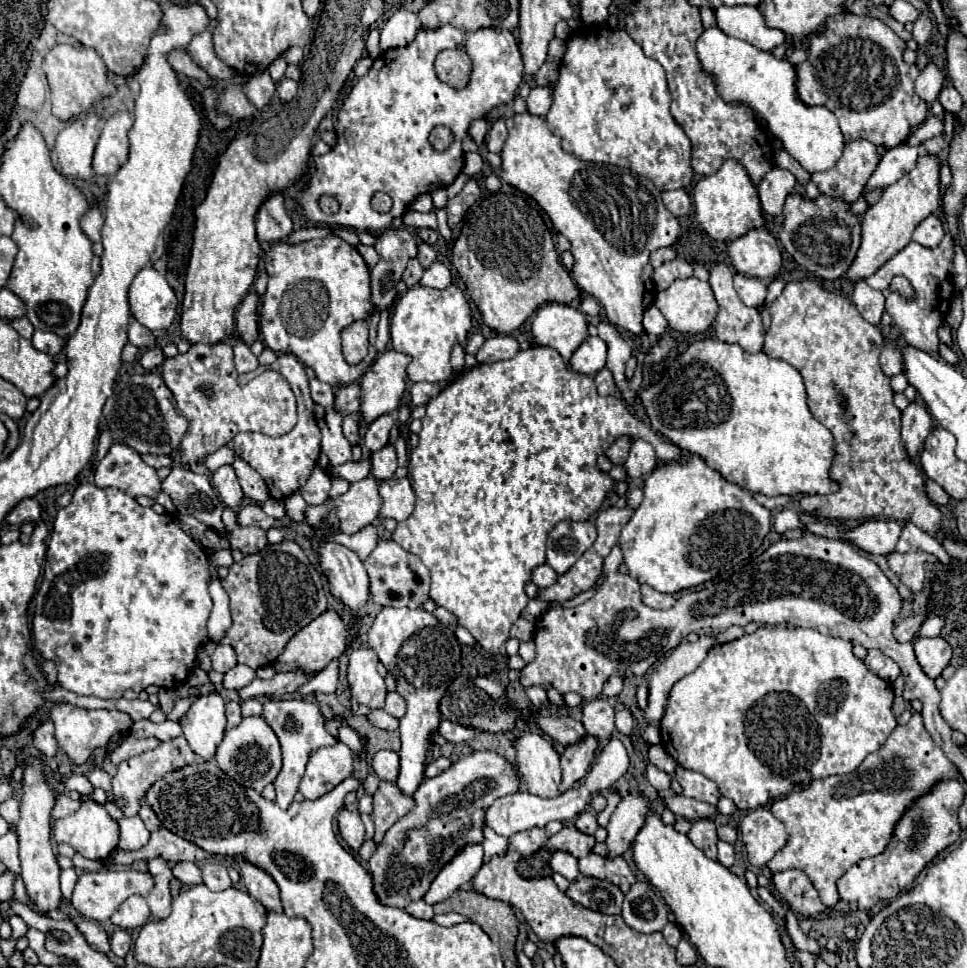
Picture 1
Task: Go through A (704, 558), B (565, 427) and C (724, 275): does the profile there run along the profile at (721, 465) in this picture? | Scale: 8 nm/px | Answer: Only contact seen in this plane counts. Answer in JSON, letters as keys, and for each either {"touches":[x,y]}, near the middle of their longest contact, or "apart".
{"A":{"touches":[722,475]},"B":{"touches":[664,438]},"C":{"touches":[738,345]}}

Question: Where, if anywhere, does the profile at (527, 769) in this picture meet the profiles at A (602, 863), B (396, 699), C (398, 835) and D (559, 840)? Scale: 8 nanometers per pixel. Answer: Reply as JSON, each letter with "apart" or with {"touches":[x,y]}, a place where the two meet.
{"A":"apart","B":"apart","C":{"touches":[518,773]},"D":"apart"}

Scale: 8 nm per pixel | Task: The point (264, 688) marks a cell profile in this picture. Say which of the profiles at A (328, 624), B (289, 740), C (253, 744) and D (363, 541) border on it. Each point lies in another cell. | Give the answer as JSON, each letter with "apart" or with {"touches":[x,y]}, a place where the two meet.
{"A":{"touches":[295,671]},"B":{"touches":[279,697]},"C":"apart","D":"apart"}

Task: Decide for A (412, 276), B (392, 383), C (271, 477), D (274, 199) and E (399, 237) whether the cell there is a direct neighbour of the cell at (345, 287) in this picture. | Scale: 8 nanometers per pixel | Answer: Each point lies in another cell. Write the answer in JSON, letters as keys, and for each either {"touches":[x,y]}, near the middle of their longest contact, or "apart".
{"A":"apart","B":{"touches":[368,366]},"C":{"touches":[295,356]},"D":{"touches":[275,242]},"E":{"touches":[371,293]}}

